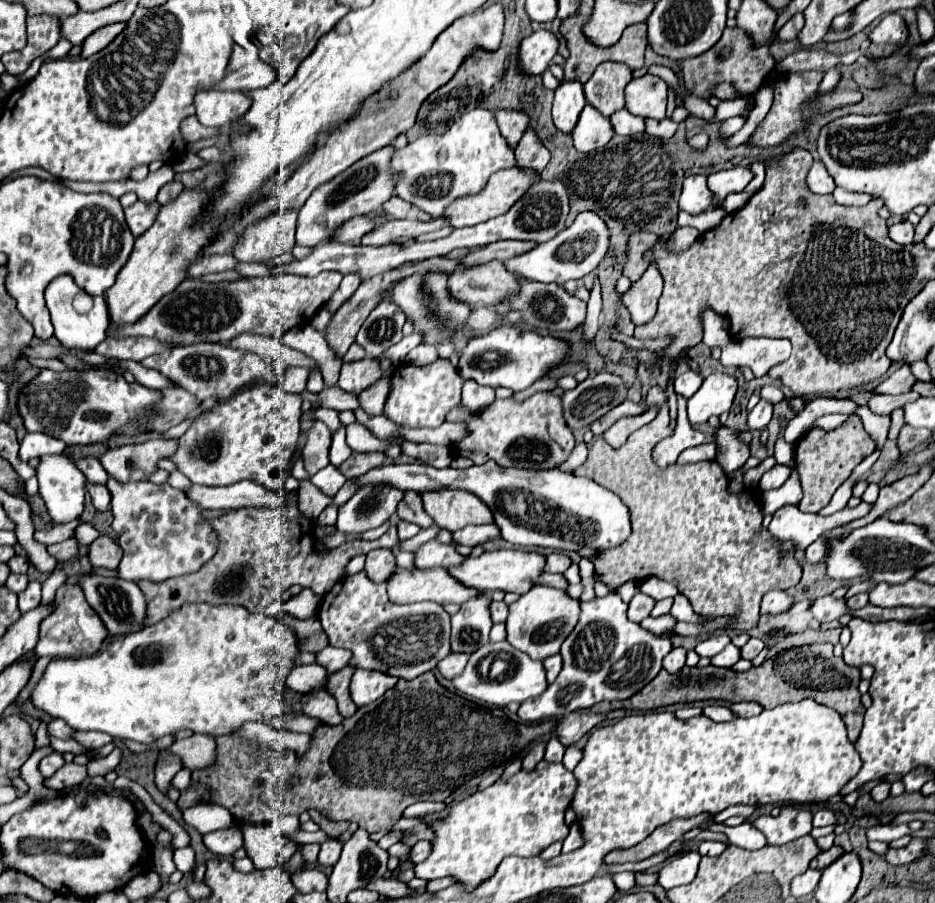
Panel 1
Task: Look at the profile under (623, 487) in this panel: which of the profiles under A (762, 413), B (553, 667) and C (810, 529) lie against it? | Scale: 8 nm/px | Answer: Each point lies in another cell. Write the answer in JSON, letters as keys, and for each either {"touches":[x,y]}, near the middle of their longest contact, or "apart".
{"A":"apart","B":"apart","C":{"touches":[780,541]}}

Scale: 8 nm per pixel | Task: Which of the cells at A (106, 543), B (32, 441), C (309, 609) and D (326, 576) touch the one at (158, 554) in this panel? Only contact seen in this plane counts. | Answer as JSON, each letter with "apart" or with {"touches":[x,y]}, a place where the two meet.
{"A":{"touches":[122,553]},"B":"apart","C":"apart","D":{"touches":[189,572]}}

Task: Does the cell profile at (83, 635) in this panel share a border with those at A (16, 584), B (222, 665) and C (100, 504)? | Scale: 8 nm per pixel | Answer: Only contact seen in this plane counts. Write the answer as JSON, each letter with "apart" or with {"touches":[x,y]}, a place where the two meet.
{"A":"apart","B":{"touches":[75,657]},"C":"apart"}

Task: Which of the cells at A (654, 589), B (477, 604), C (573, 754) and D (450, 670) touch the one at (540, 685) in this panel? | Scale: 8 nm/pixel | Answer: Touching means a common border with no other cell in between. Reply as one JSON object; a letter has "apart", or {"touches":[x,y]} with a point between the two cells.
{"A":"apart","B":{"touches":[479,648]},"C":"apart","D":{"touches":[463,669]}}

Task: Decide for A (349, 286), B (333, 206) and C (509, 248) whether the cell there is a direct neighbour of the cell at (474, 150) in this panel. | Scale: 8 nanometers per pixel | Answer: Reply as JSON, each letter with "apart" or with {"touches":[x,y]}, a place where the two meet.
{"A":"apart","B":{"touches":[395,171]},"C":"apart"}

